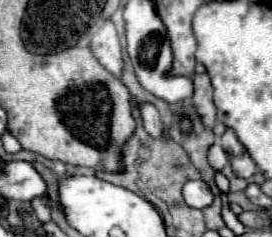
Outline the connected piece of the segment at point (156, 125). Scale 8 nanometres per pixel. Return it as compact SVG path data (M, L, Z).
M141 104L141 116L143 116L143 126L151 138L161 138L165 128L161 122L161 116L153 104Z

